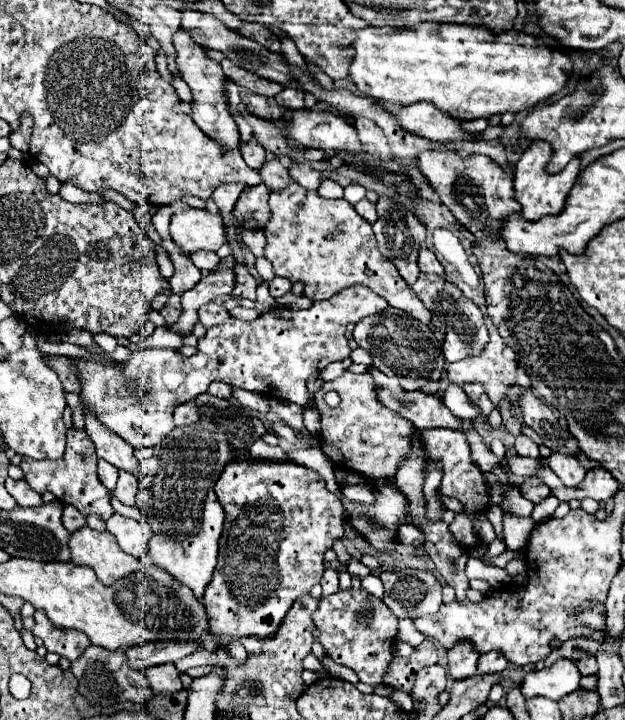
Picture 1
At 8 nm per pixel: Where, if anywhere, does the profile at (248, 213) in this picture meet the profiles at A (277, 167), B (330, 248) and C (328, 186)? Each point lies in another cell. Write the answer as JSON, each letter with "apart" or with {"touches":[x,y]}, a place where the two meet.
{"A":{"touches":[266,185]},"B":{"touches":[269,209]},"C":"apart"}

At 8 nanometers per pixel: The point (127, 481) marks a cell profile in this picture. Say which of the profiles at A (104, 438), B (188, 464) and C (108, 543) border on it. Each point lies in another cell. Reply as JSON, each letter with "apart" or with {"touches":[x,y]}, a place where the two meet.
{"A":{"touches":[128,473]},"B":{"touches":[137,491]},"C":"apart"}

